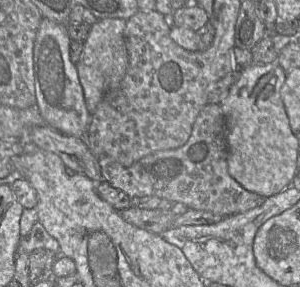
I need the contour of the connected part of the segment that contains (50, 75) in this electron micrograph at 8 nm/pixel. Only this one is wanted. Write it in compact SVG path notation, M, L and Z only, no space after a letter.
M42 18L33 50L35 93L46 125L65 135L83 138L89 130L92 115L86 107L77 67L71 61L70 44L66 26Z

